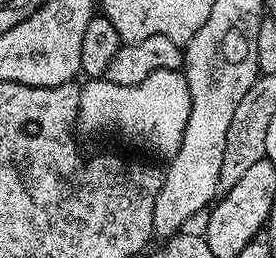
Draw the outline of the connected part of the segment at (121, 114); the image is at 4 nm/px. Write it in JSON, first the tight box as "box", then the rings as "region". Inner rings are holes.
{"box":[79,69,191,157],"region":[[[159,69],[159,73],[151,73],[139,85],[115,85],[104,77],[86,84],[81,87],[79,97],[80,130],[118,131],[127,142],[164,157],[177,152],[191,113],[191,89],[181,71]]]}

